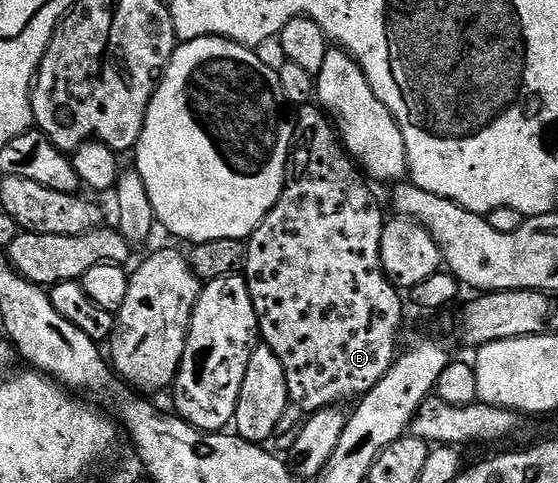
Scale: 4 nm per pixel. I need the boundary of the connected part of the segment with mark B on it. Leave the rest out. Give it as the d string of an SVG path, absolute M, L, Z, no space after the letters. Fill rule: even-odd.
M299 106L290 159L286 163L286 186L264 221L260 221L258 228L245 240L244 274L258 314L261 342L280 357L290 403L305 413L346 405L342 403L367 395L384 373L388 373L399 350L403 292L391 283L382 268L380 241L384 214L369 185L367 176L350 158L321 106Z

